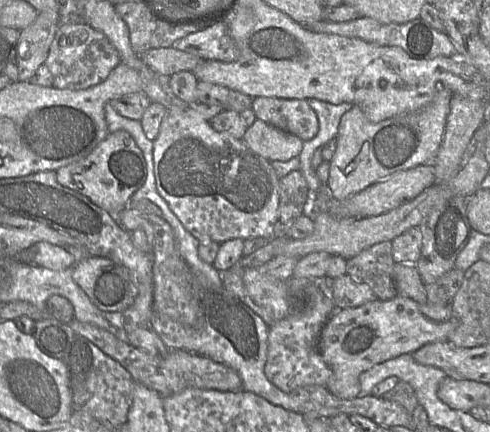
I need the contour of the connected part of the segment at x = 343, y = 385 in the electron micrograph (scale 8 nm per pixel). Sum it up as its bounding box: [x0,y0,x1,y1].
[318,295,456,399]

